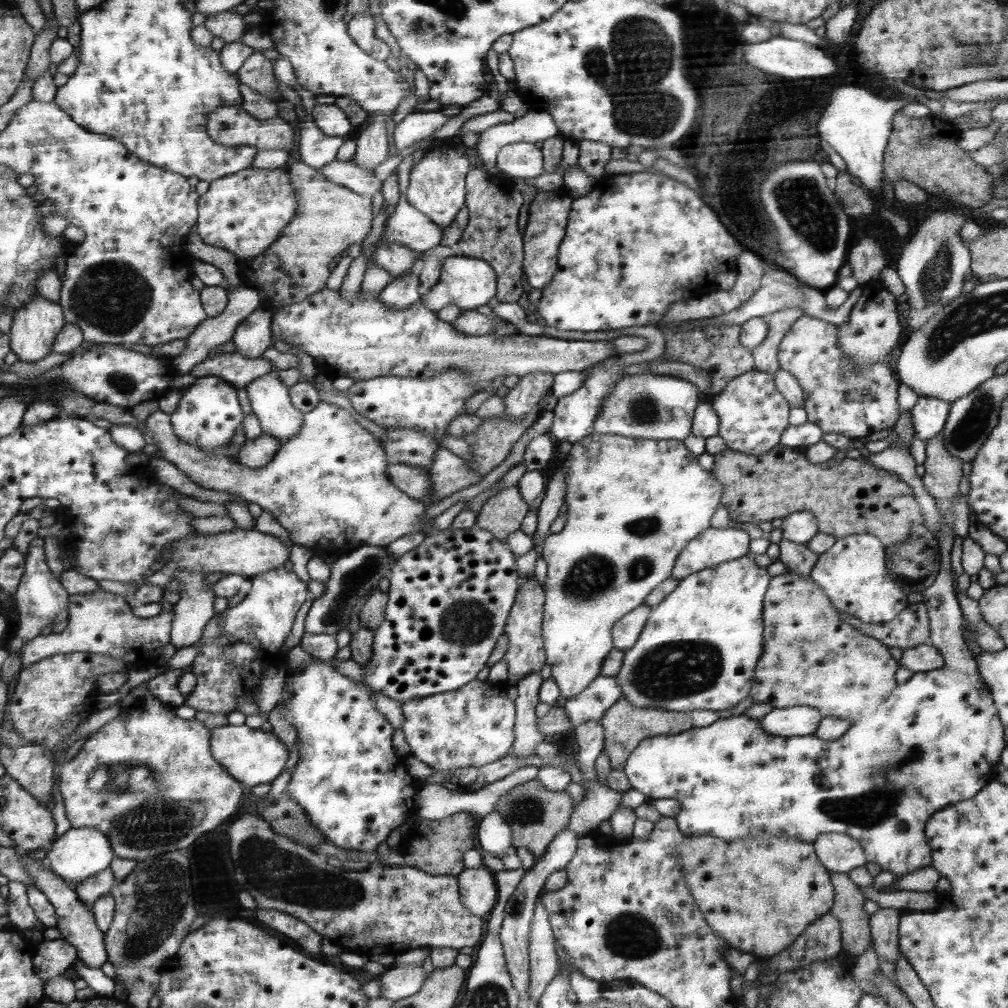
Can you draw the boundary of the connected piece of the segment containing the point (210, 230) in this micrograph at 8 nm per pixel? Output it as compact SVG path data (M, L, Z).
M247 167L208 183L208 189L199 195L199 216L194 224L201 242L223 248L241 262L263 254L295 215L296 193L287 170Z

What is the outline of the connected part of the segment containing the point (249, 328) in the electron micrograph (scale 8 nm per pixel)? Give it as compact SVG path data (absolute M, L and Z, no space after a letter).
M255 308L249 315L239 321L230 340L237 353L245 358L256 359L271 347L270 309Z

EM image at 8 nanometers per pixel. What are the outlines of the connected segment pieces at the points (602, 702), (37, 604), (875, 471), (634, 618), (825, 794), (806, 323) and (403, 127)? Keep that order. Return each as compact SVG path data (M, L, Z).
M599 674L579 695L561 701L561 704L574 728L585 721L597 722L602 714L621 697L622 694L614 677Z
M45 537L35 538L31 542L31 548L29 548L25 574L17 592L13 595L17 606L17 617L19 619L17 619L17 623L12 628L7 645L9 655L2 664L2 679L9 687L14 686L20 671L25 667L18 652L24 647L24 644L31 642L37 636L47 632L48 628L56 622L55 618L59 618L65 610L68 610L70 596L71 594L64 589L60 578L56 577L51 568L47 566Z
M777 444L763 455L753 456L723 449L713 455L714 465L710 470L724 485L724 495L721 504L725 505L728 515L734 522L751 522L761 524L774 518L783 518L792 513L809 511L816 518L817 530L823 534L830 534L836 540L850 535L869 534L876 537L885 549L896 543L908 540L912 526L924 524L924 515L917 504L912 487L896 475L869 464L864 457L850 459L843 457L839 461L830 459L821 464L813 464L804 455L802 449L791 449Z
M641 604L613 625L611 630L612 648L621 651L631 648L637 640L649 613L649 607Z
M943 665L941 668L927 672L912 673L907 682L896 684L892 694L880 704L880 707L870 716L866 715L859 721L854 722L847 728L845 734L838 740L821 741L819 737L812 734L809 736L796 736L785 738L773 736L760 728L757 720L750 719L745 715L733 715L727 718L719 717L709 726L701 728L691 727L689 730L675 735L657 735L641 740L628 761L624 764L623 774L629 782L631 789L640 792L648 800L673 799L679 804L679 813L674 814L674 820L680 831L693 836L715 836L721 840L731 842L732 840L744 840L750 836L770 834L771 836L794 836L800 840L813 842L819 835L835 832L846 834L849 838L856 840L863 849L866 862L875 862L883 872L891 872L896 879L929 867L932 863L932 847L924 835L925 824L929 818L943 808L949 807L962 800L973 798L992 779L991 766L983 758L985 755L985 738L988 731L988 722L994 714L994 703L992 703L990 688L985 682L978 681L975 677L964 675L959 671L948 669Z
M801 315L787 330L781 340L776 352L779 369L789 371L807 394L803 402L803 409L806 413L806 421L816 424L823 434L833 432L841 434L849 439L858 439L869 435L872 432L889 430L899 418L900 411L897 405L898 382L893 378L889 366L885 362L864 362L861 369L852 366L852 362L846 360L846 356L840 352L837 346L837 328L827 322Z
M440 110L413 111L404 116L393 128L393 148L399 152L403 148L423 140L441 128L453 116L443 115Z

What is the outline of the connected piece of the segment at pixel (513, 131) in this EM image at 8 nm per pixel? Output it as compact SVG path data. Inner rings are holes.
M527 110L523 116L514 118L511 122L498 123L477 133L477 135L479 135L479 140L473 148L477 149L478 158L480 159L483 168L485 168L485 170L493 170L496 150L499 147L519 141L535 143L537 141L543 141L551 136L557 136L557 134L558 128L550 114L543 111L535 112Z

